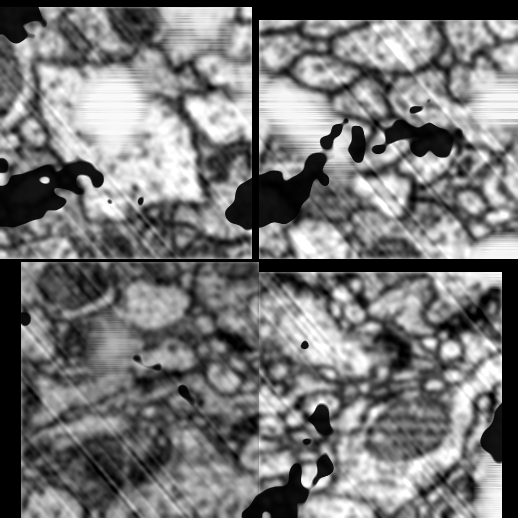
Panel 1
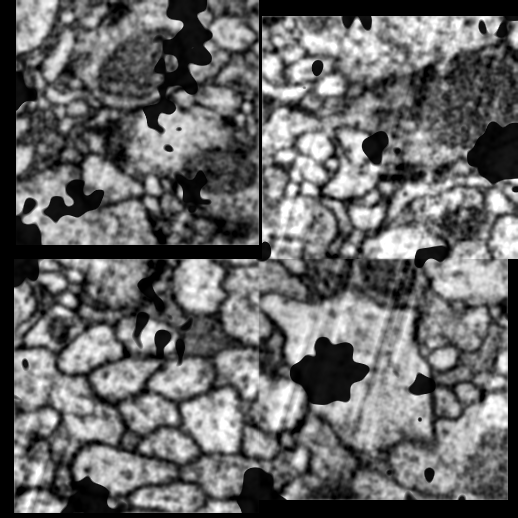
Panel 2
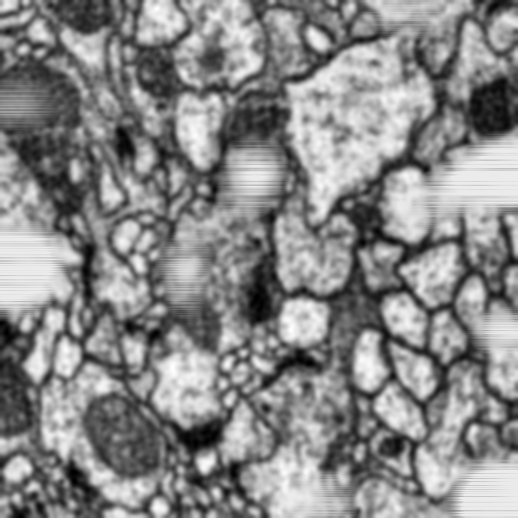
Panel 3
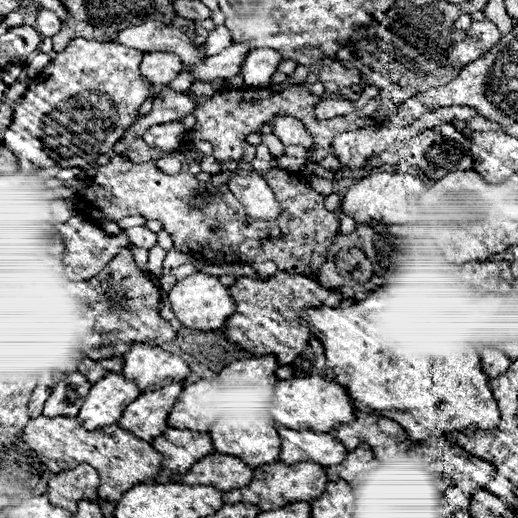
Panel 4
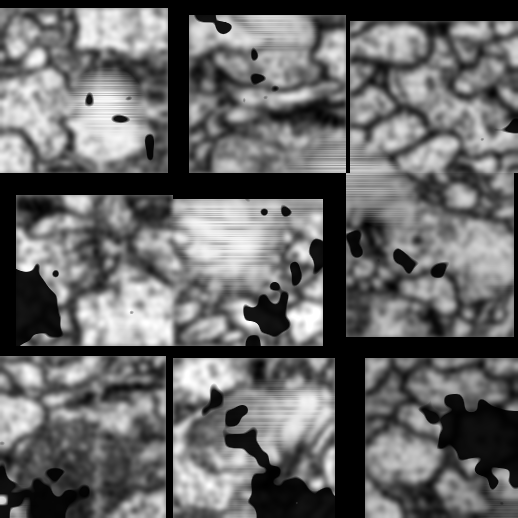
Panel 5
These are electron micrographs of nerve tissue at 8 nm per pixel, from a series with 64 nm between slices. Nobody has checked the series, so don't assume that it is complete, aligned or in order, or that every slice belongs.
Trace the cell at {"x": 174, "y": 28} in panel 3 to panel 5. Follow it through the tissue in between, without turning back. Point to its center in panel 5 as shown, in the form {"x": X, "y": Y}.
{"x": 10, "y": 158}

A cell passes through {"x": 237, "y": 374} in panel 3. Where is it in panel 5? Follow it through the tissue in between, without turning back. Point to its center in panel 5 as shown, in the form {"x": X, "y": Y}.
{"x": 365, "y": 268}

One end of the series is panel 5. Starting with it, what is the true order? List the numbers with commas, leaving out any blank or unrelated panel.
5, 2, 3, 4, 1

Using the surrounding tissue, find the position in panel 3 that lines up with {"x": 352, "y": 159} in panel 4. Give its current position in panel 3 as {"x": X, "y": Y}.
{"x": 160, "y": 165}

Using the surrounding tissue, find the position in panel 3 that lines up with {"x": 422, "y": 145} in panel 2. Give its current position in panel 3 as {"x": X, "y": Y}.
{"x": 92, "y": 137}

